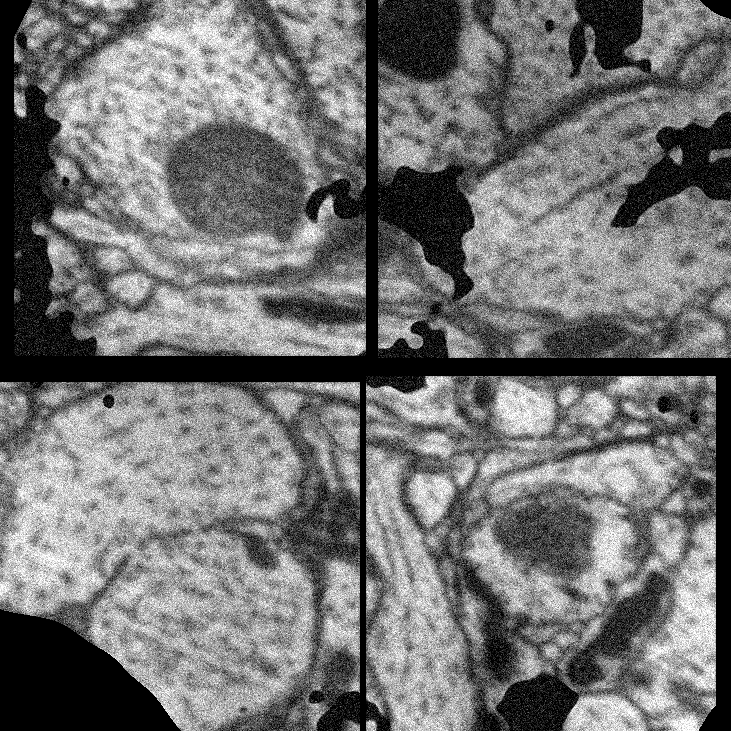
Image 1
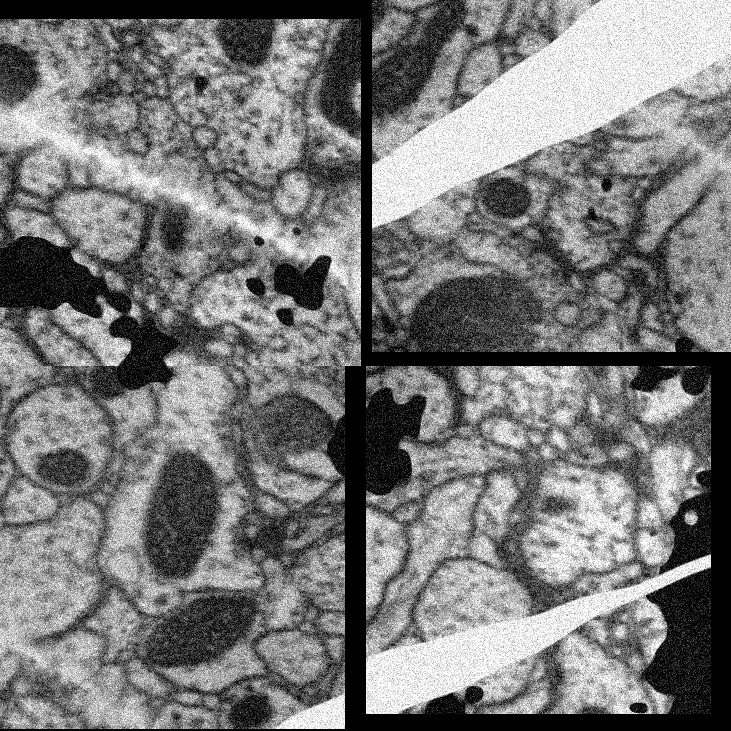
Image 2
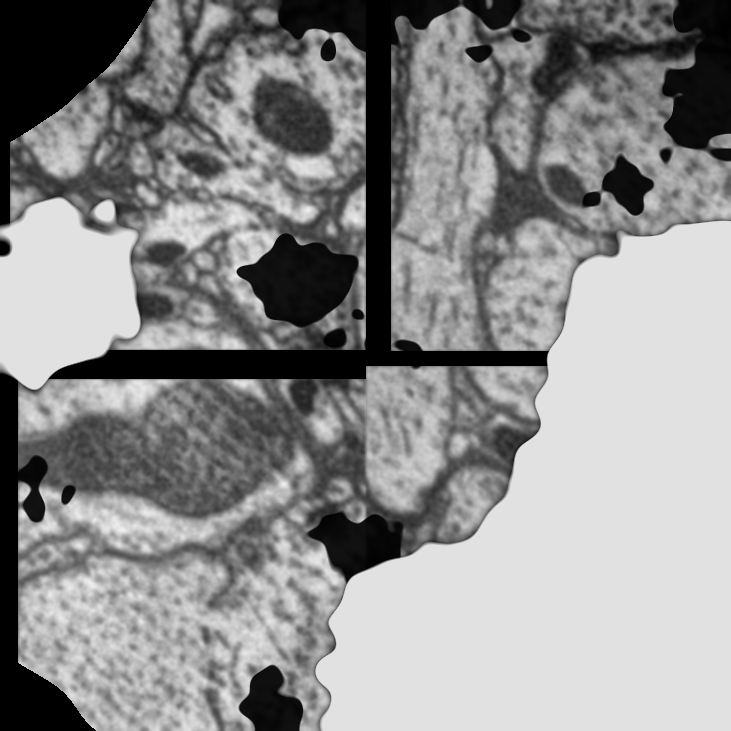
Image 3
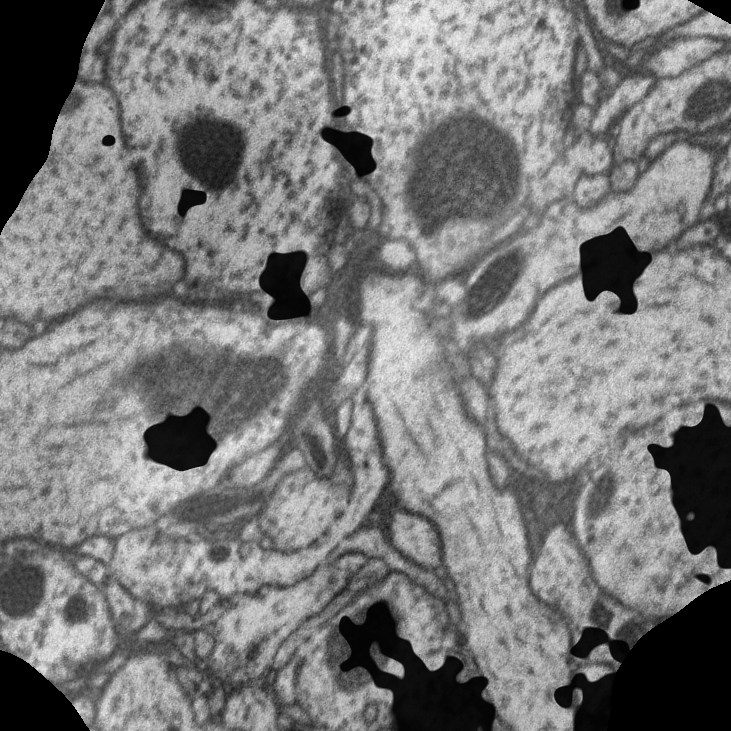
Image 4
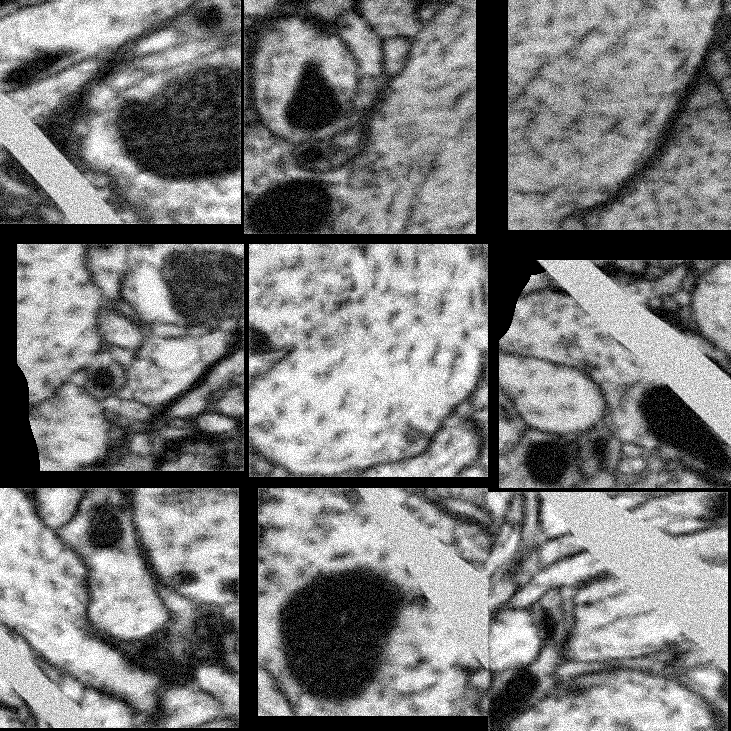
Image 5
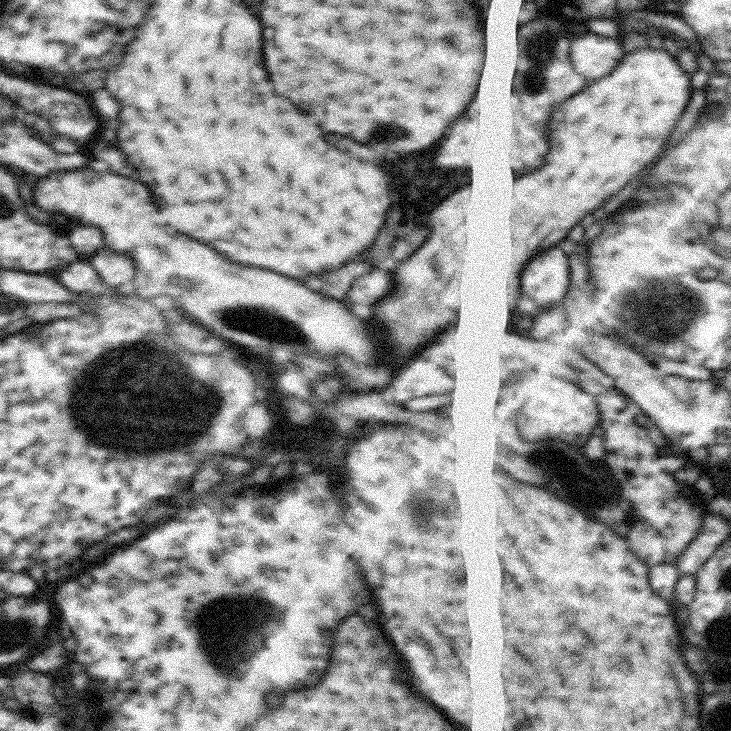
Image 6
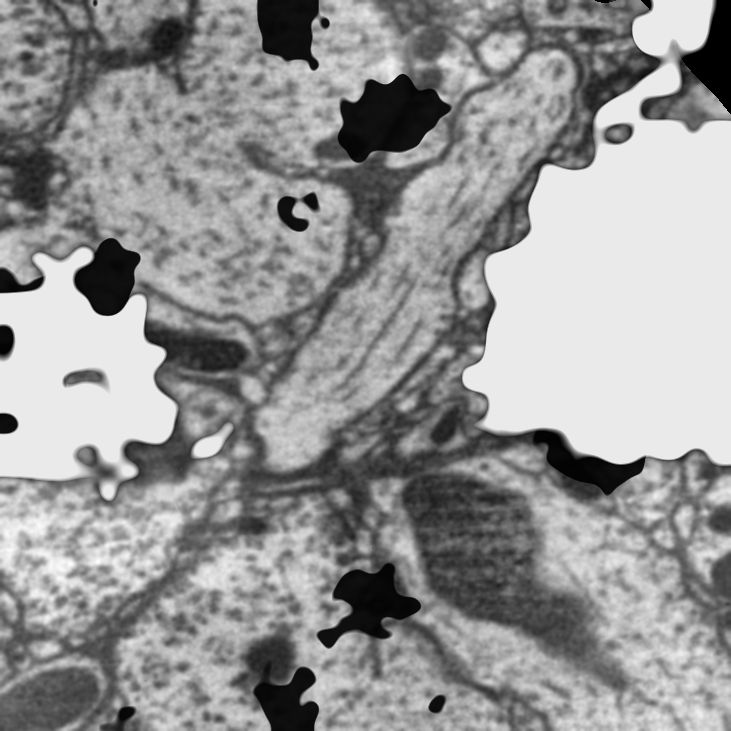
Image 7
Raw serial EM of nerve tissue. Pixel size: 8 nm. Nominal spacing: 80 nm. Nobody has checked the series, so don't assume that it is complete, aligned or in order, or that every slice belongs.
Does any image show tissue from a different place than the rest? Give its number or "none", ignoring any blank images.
2

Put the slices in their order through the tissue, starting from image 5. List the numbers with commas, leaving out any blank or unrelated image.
5, 1, 6, 4, 7, 3

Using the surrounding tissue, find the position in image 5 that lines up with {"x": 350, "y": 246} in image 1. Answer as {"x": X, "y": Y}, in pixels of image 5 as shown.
{"x": 60, "y": 129}

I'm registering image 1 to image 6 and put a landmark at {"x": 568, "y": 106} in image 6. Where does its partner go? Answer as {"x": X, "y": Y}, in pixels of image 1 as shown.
{"x": 374, "y": 654}

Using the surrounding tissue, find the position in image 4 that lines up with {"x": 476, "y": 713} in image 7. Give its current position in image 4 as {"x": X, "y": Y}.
{"x": 53, "y": 296}

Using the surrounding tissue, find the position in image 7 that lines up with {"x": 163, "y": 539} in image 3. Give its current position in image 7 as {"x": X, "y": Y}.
{"x": 456, "y": 649}

